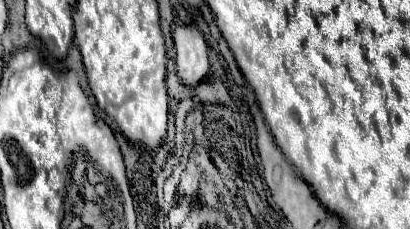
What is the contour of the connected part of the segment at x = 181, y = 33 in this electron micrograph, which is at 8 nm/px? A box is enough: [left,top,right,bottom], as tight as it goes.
[173,26,209,86]

